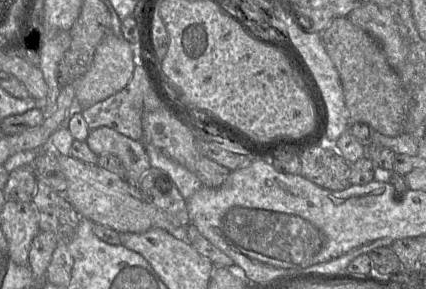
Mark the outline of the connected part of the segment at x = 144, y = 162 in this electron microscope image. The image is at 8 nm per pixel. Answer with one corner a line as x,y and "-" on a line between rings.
110,127
90,130
86,139
89,148
97,155
117,156
125,169
125,179
131,185
138,185
151,168
149,156
142,141
133,140

